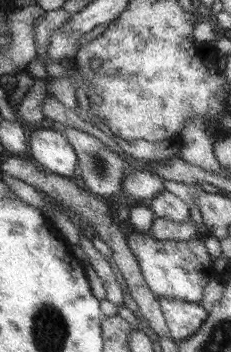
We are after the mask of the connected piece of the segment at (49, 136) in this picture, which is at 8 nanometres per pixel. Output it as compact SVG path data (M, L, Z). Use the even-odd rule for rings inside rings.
M50 128L35 130L29 137L29 149L41 165L54 174L71 177L78 157L68 139Z

